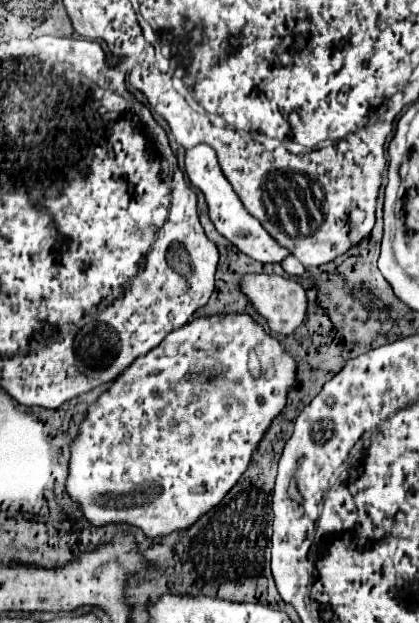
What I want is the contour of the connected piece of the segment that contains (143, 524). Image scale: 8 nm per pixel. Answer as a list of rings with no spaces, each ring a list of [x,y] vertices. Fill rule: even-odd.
[[[229,314],[229,316],[211,316],[211,318],[195,318],[183,328],[171,332],[163,344],[147,352],[145,356],[139,356],[117,380],[115,384],[101,394],[97,404],[89,406],[87,418],[79,426],[79,438],[71,446],[71,472],[67,478],[67,493],[72,500],[78,502],[83,516],[95,524],[107,524],[107,522],[127,522],[133,526],[143,528],[147,536],[163,536],[173,530],[185,530],[193,522],[197,522],[199,516],[209,512],[213,506],[223,500],[223,496],[235,486],[235,482],[241,478],[241,474],[247,470],[251,452],[257,448],[259,440],[267,432],[271,420],[283,410],[287,390],[295,386],[295,360],[285,354],[283,346],[263,332],[259,324],[247,314]]]

